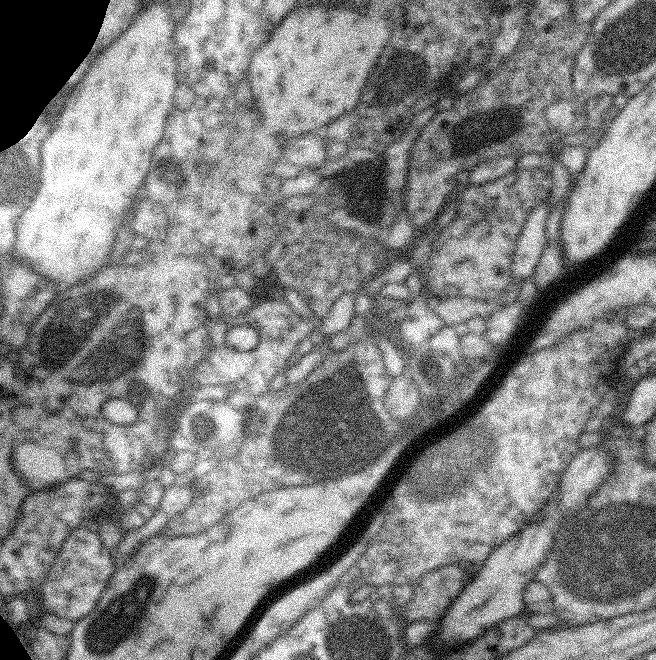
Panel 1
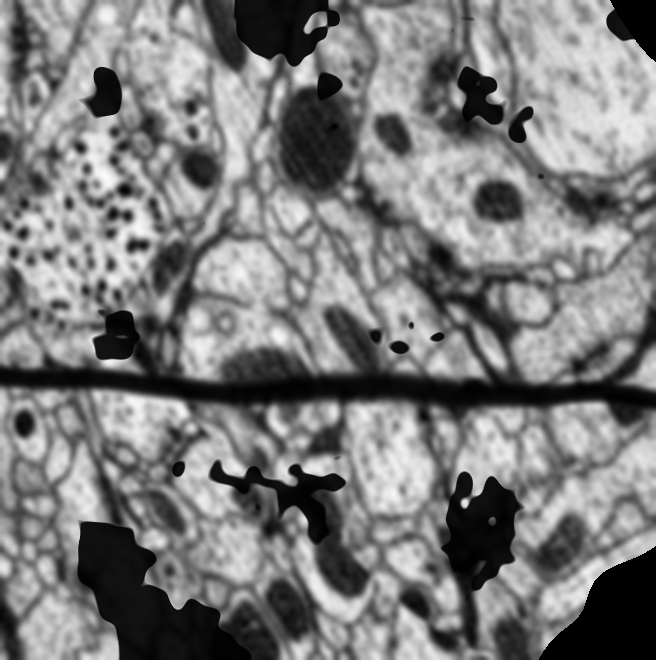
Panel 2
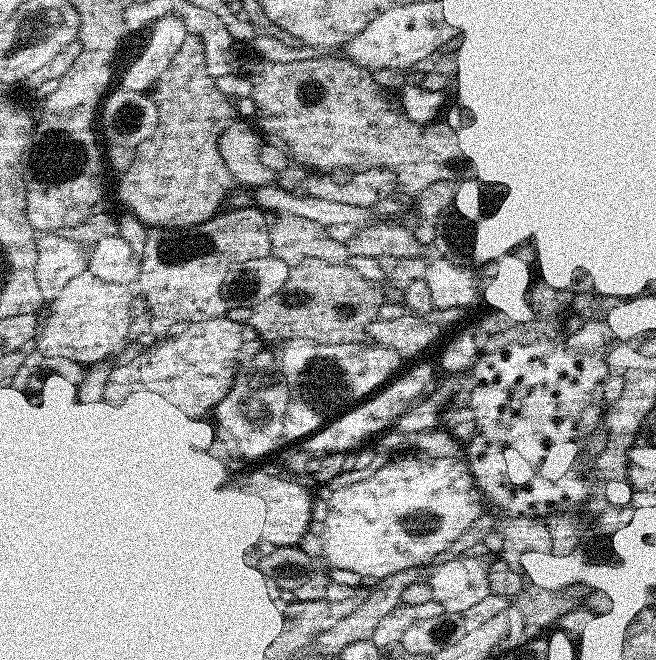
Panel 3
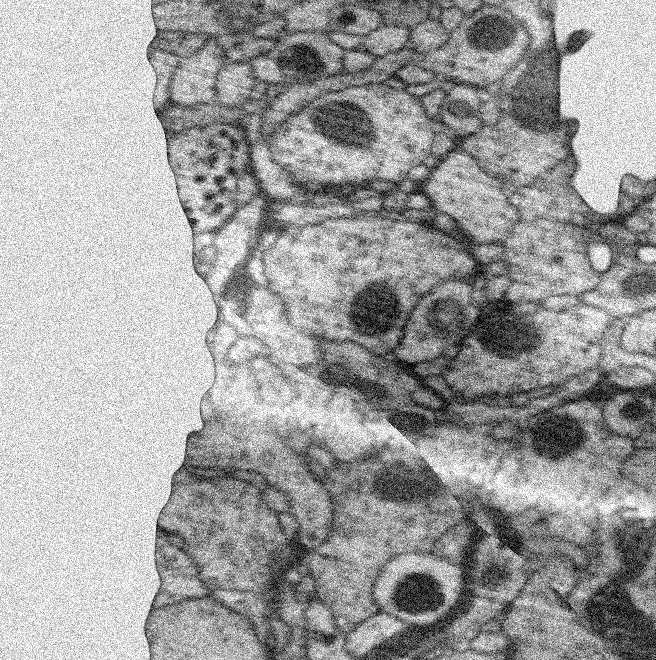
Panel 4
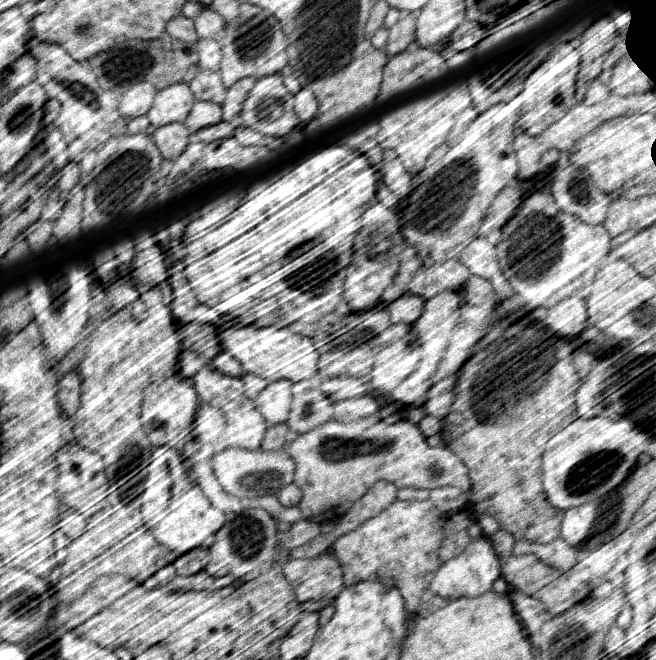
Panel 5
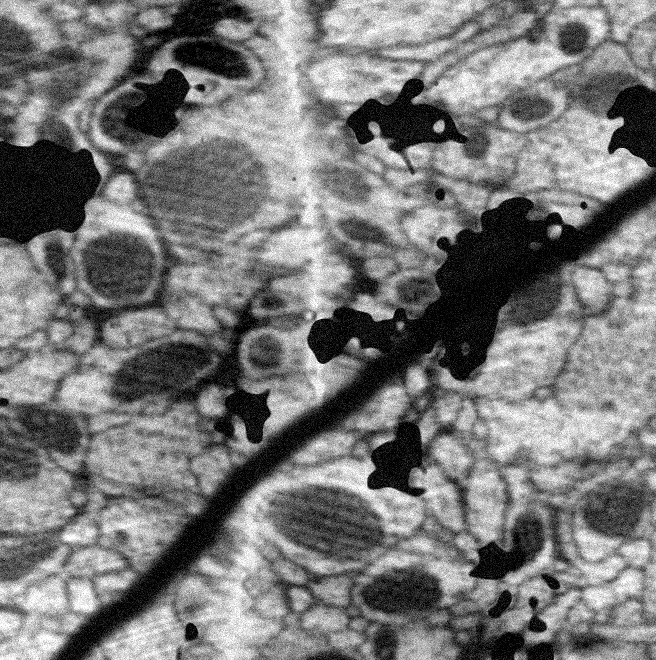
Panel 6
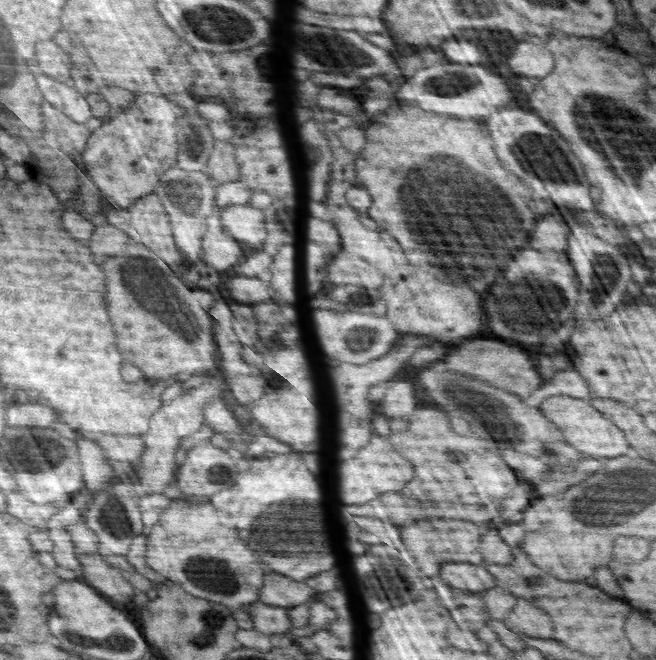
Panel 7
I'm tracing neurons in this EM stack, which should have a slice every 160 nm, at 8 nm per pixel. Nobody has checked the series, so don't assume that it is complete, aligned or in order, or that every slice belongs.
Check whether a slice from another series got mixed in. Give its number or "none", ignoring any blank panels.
1

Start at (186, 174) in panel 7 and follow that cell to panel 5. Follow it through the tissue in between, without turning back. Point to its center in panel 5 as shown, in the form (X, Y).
(244, 473)

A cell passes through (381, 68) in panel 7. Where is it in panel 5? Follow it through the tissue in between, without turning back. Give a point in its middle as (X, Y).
(473, 572)

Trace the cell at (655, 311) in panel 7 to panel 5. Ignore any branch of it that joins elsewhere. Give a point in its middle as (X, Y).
(626, 152)

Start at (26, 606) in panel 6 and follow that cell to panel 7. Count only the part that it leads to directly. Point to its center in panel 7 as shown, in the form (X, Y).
(526, 620)

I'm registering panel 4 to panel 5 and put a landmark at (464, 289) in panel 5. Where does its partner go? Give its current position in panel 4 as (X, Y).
(478, 418)

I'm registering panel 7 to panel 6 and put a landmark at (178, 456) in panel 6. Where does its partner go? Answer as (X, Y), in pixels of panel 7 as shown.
(421, 465)

